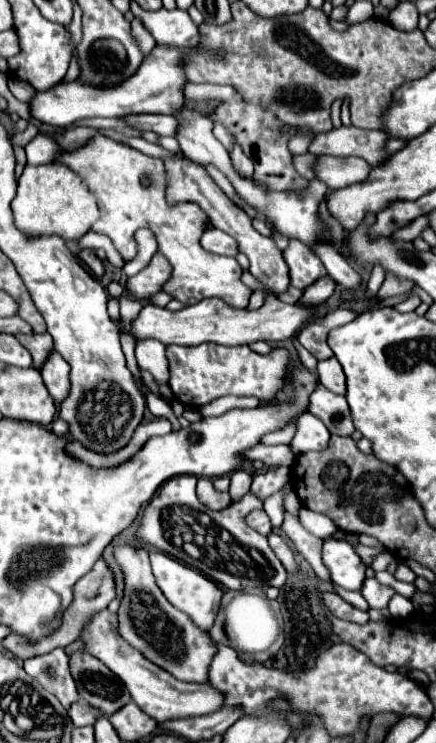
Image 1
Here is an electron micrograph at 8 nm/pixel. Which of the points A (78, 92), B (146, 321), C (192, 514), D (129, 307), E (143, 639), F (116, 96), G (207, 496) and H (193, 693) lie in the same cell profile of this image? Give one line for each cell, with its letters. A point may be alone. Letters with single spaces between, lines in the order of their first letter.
A F
B
C
D
E
G
H

